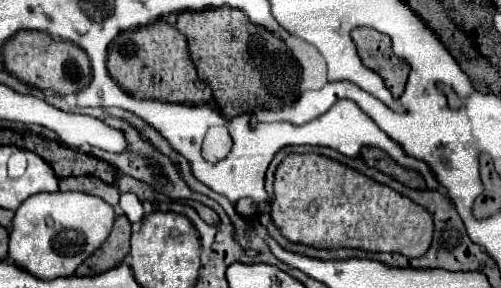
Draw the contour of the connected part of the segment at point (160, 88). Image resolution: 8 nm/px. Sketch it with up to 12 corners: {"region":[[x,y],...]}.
{"region":[[164,20],[118,34],[110,74],[134,98],[208,104],[186,36]]}

